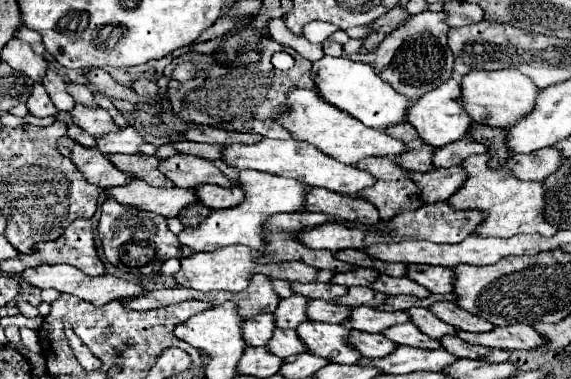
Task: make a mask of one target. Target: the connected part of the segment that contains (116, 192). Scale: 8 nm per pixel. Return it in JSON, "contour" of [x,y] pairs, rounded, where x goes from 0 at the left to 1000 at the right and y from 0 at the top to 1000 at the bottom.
{"contour":[[[235,472],[231,483],[224,483],[217,493],[189,493],[182,509],[189,520],[203,525],[210,541],[277,562],[284,573],[308,573],[315,562],[315,551],[322,551],[329,536],[343,530],[343,515],[336,499],[263,493],[259,483],[252,483],[245,472]]]}

